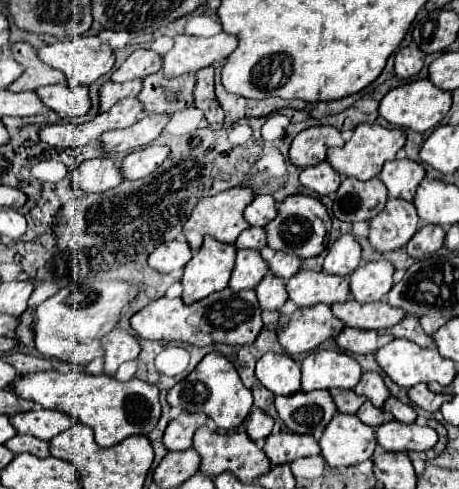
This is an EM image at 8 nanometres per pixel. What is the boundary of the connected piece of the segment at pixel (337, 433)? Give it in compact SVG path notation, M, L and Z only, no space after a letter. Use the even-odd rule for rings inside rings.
M336 413L324 429L320 449L330 467L358 465L372 457L376 435L374 429L364 425L356 415Z

